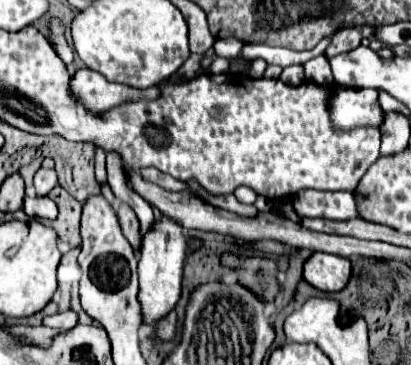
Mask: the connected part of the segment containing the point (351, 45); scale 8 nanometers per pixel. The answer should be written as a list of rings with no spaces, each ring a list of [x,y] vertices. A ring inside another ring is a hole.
[[[343,27],[333,34],[331,43],[325,51],[327,57],[341,55],[359,47],[359,41],[371,37],[377,29],[375,27]]]

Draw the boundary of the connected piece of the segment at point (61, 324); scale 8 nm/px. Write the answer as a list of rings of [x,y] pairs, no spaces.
[[[69,309],[65,313],[55,313],[55,315],[49,315],[49,317],[43,317],[43,325],[51,327],[51,329],[67,331],[67,329],[71,329],[71,327],[77,325],[77,313],[73,313]]]

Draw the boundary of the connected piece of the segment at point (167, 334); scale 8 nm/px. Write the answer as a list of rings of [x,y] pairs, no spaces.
[[[171,311],[171,313],[165,315],[163,319],[159,319],[159,321],[155,323],[157,337],[159,337],[159,339],[165,339],[165,341],[173,339],[173,335],[175,335],[175,323],[177,323],[177,315],[175,315],[175,311]]]

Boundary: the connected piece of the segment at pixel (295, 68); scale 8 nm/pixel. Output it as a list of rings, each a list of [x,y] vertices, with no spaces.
[[[289,65],[289,67],[285,67],[279,79],[283,79],[285,83],[291,83],[291,85],[303,83],[303,81],[305,81],[305,73],[303,73],[303,65]]]

